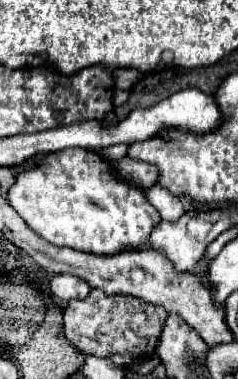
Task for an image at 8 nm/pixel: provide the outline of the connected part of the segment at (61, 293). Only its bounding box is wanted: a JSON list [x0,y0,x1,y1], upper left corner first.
[51,274,91,302]

